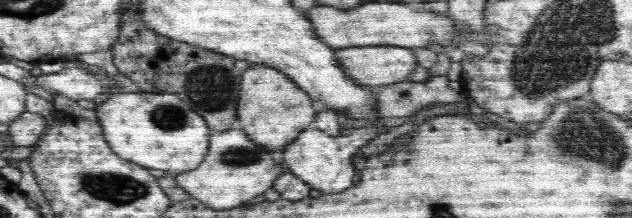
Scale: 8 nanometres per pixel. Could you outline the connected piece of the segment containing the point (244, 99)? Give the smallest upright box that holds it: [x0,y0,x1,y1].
[237,64,316,154]

